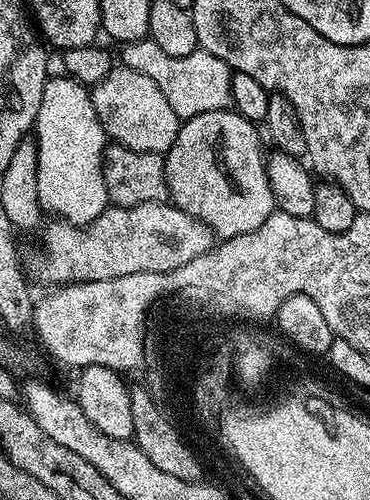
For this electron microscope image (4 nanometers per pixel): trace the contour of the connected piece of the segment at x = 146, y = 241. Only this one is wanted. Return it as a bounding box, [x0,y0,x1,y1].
[43,201,217,286]

